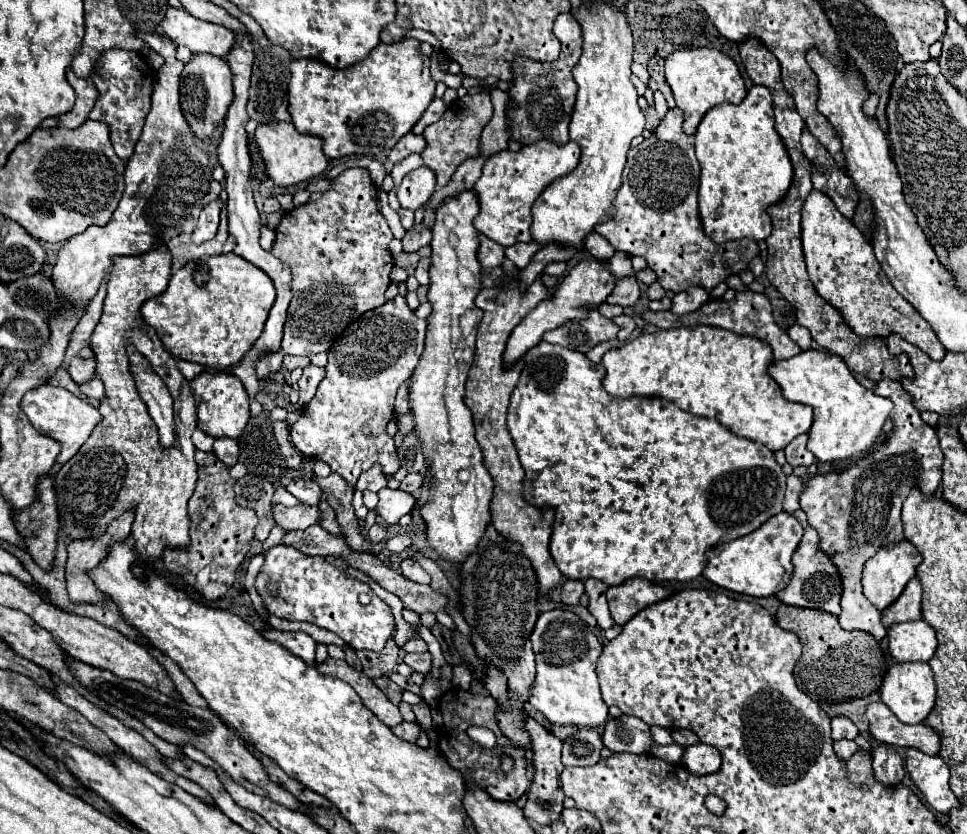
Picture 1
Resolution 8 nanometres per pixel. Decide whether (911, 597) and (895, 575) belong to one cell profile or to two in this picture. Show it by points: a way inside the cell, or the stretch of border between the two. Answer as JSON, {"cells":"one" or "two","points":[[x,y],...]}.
{"cells":"two","points":[[881,612],[897,601],[905,587],[916,576]]}

